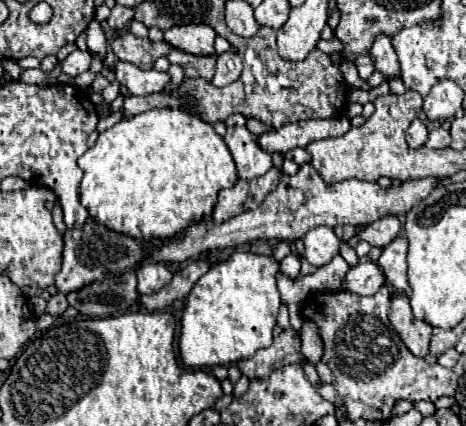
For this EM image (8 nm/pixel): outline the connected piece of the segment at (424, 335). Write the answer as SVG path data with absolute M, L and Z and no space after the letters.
M405 293L391 299L389 321L397 329L399 337L403 339L403 343L415 357L425 357L429 353L429 339L431 339L433 327L413 317L409 297Z

